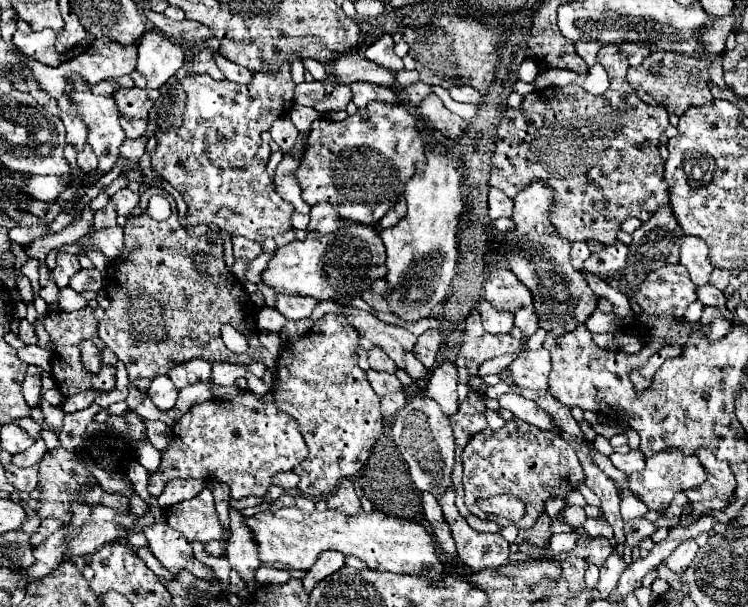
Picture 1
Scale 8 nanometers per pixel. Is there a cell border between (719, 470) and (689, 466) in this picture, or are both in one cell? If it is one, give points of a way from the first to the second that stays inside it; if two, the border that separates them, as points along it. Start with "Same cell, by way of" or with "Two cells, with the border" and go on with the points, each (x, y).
Two cells, with the border (683, 492), (701, 485), (706, 480), (706, 470), (694, 455)

